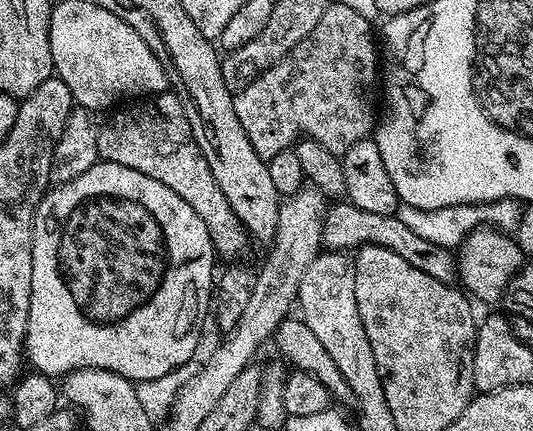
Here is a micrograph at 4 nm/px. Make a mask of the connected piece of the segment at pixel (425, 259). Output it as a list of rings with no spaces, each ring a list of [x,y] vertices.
[[[336,201],[324,214],[323,246],[330,251],[355,252],[361,247],[373,243],[379,247],[388,247],[402,261],[410,261],[414,269],[422,269],[422,273],[430,273],[438,281],[455,284],[458,279],[458,259],[449,248],[438,245],[424,237],[418,237],[410,225],[402,225],[399,214],[383,215],[382,213],[366,213],[366,209],[358,209],[347,201]]]

